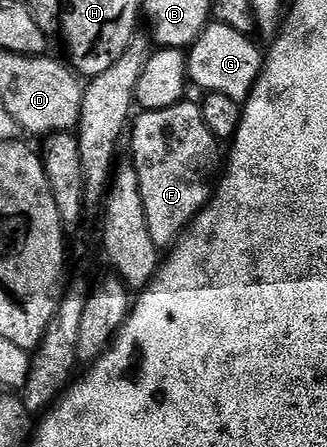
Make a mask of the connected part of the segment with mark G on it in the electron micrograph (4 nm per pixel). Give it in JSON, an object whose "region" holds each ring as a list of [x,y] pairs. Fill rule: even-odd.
{"region":[[[210,21],[197,41],[187,50],[187,78],[201,89],[201,92],[231,96],[231,100],[244,104],[253,91],[253,85],[259,80],[263,65],[263,50],[260,50],[253,38],[237,31],[227,24]]]}

